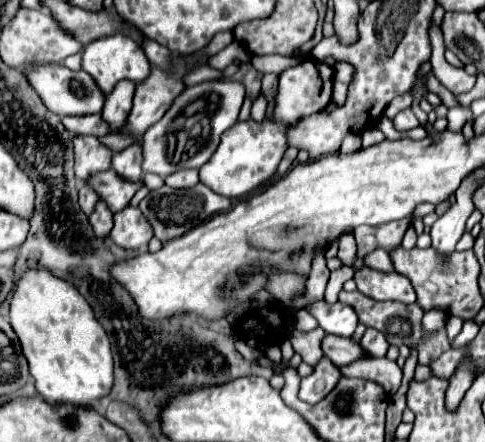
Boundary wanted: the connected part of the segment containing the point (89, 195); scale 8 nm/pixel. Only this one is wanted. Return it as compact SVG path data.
M81 184L81 186L79 186L79 204L81 204L83 212L91 214L91 208L95 206L95 200L97 200L97 198L99 198L97 192L95 192L93 188L89 188L87 184Z

